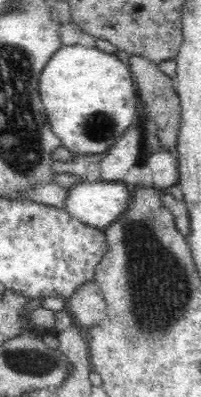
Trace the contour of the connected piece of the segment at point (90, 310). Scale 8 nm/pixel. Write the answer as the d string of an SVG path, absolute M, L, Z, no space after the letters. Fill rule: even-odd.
M95 281L81 284L69 298L69 312L75 316L75 325L93 327L106 316L106 302Z

